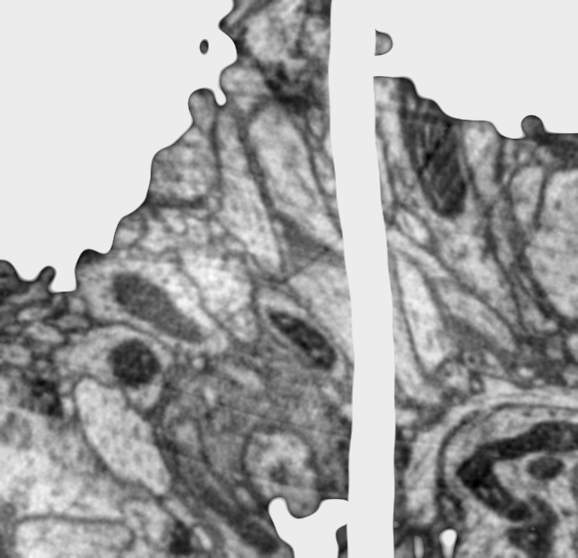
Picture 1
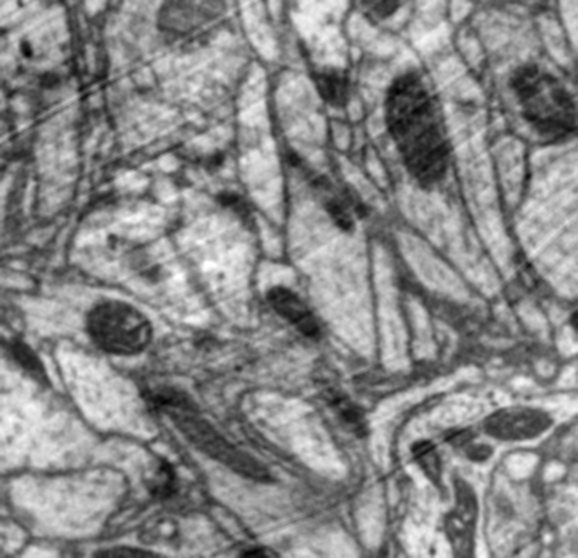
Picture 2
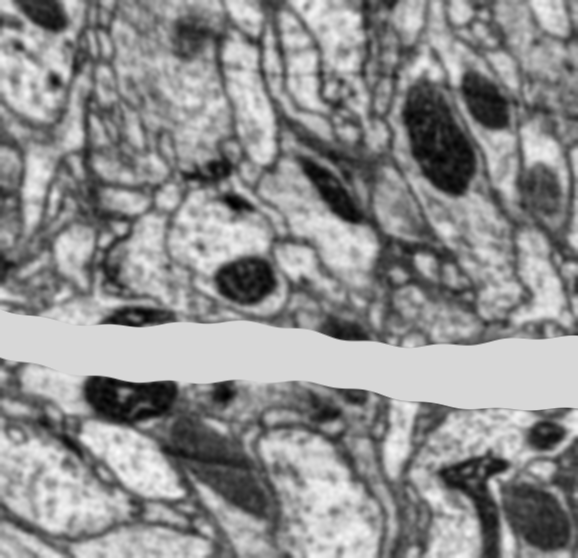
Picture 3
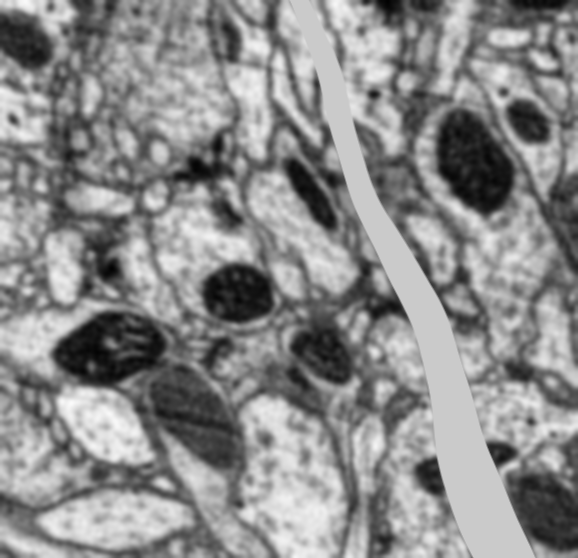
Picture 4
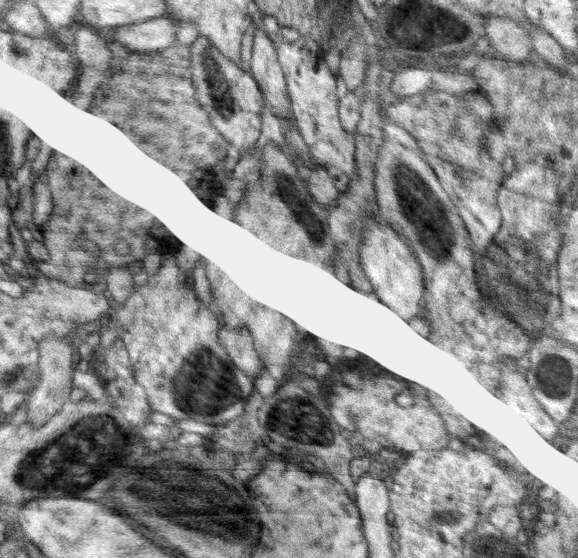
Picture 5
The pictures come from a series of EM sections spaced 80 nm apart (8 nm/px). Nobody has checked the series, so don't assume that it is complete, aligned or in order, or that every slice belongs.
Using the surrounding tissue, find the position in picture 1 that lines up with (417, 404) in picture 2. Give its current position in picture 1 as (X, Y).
(458, 425)

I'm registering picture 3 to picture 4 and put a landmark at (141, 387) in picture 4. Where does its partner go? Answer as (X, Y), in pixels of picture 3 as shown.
(154, 428)

